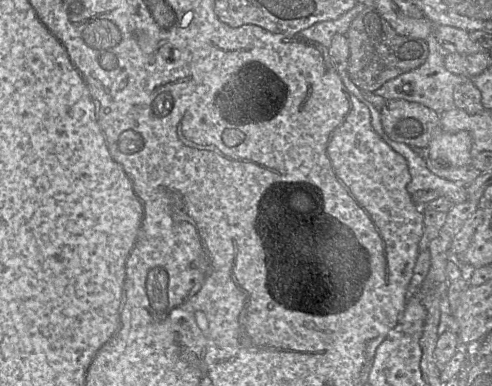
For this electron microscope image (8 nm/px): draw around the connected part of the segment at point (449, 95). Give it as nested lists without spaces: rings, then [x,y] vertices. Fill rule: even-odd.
[[[431,33],[425,40],[429,49],[426,61],[418,68],[385,82],[374,93],[386,100],[403,99],[420,103],[440,114],[456,108],[453,90],[458,83],[464,80],[465,76],[451,73],[446,69],[444,62],[448,52],[439,44],[434,33]],[[405,84],[410,84],[411,90],[403,90]]]

